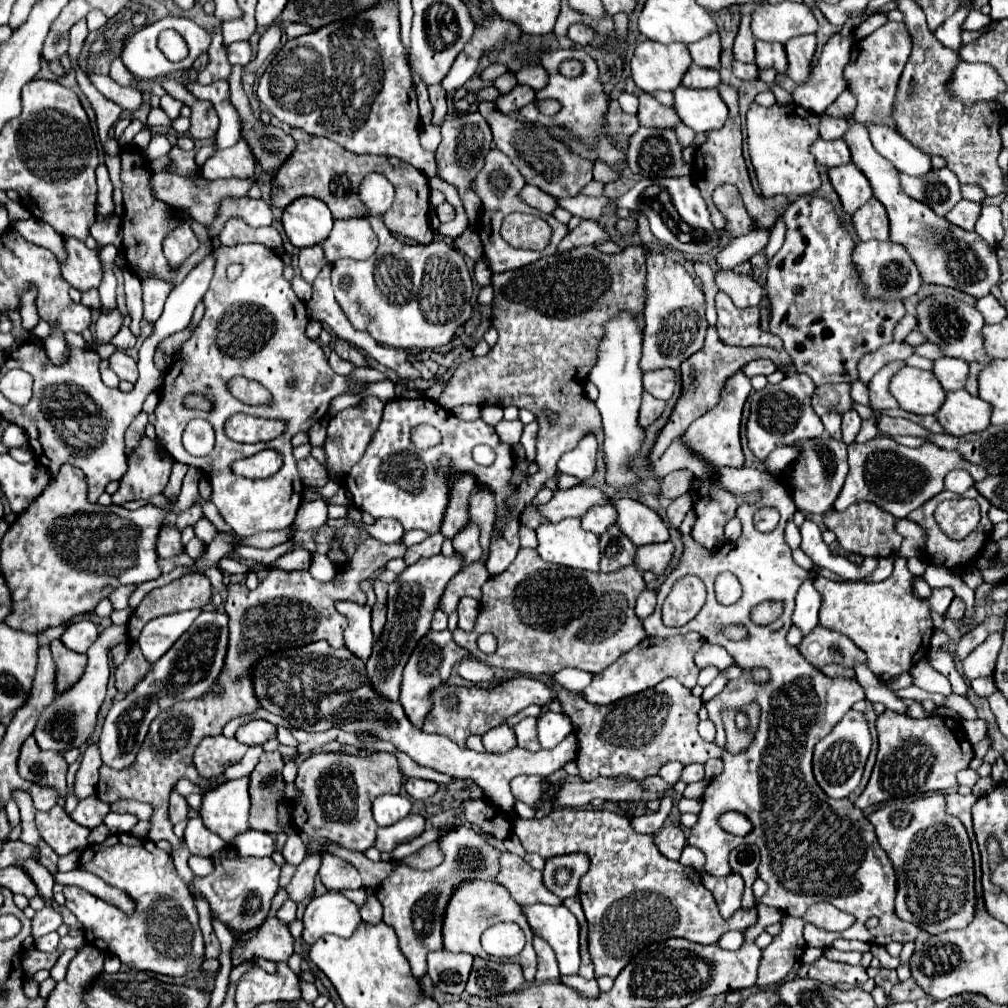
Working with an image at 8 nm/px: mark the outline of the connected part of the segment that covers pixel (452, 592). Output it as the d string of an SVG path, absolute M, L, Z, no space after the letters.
M474 562L472 566L462 568L462 572L458 572L450 584L446 586L442 598L440 598L440 608L450 616L456 608L456 602L462 596L470 596L474 600L480 602L482 598L482 584L490 578L486 566L482 562Z

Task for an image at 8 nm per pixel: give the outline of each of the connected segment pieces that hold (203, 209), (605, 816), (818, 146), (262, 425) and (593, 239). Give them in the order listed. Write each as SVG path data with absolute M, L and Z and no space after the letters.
M160 172L160 174L154 174L152 176L152 188L154 188L154 194L170 204L170 206L178 206L182 210L188 210L190 216L200 222L200 224L206 224L210 226L216 216L218 216L218 208L220 208L220 202L224 198L244 198L248 196L248 190L256 184L254 178L224 178L224 180L214 180L214 182L208 182L208 180L202 180L202 178L186 178L186 176L178 176L174 172Z
M572 808L572 810L552 810L544 818L516 818L514 834L520 838L526 852L536 852L544 860L552 856L562 856L568 852L582 852L590 858L590 868L580 880L580 902L584 902L584 914L588 920L590 930L590 956L594 962L596 976L610 976L616 978L618 972L642 950L642 944L664 942L668 938L686 938L696 944L716 944L716 940L728 930L746 930L756 922L756 908L752 910L736 910L730 920L724 920L718 912L714 896L706 892L702 886L702 876L680 862L664 858L652 834L636 834L630 826L630 820L624 814L608 812L608 810L586 810L586 808Z
M818 136L814 140L814 144L810 146L810 152L816 158L816 162L820 162L828 168L842 166L842 164L850 162L850 150L844 140L822 140Z
M236 414L226 422L226 434L236 442L264 442L282 434L286 424L282 420L264 420L246 414Z
M580 220L580 224L574 230L570 230L566 234L566 238L558 244L558 252L568 252L572 248L588 246L588 244L598 246L598 244L608 242L608 240L610 240L610 236L600 224L596 224L592 220Z

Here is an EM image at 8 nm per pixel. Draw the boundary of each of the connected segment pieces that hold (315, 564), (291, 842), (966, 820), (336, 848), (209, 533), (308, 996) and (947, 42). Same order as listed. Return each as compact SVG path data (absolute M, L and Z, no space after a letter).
M312 552L312 562L310 562L308 572L310 572L316 580L332 580L332 578L334 578L334 564L328 560L326 554Z
M290 834L285 843L282 855L286 862L298 866L306 856L306 846L299 834Z
M958 792L946 794L946 812L952 814L952 816L958 816L962 820L962 824L966 826L970 836L972 836L972 814L970 814L970 808L974 806L976 800L978 798L974 794L968 794L968 796L962 796Z
M329 840L326 841L320 850L321 852L329 852L336 855L352 864L360 872L362 887L365 889L375 889L376 886L378 887L382 880L388 877L398 865L398 861L393 861L393 867L391 862L379 861L376 863L368 859L362 852L348 850Z
M200 518L196 524L194 524L194 532L196 532L196 536L202 540L202 542L212 542L212 538L218 534L218 530L216 530L216 526L208 520L208 518Z
M300 976L300 988L302 996L301 998L308 1002L309 1004L313 1004L313 1002L319 996L319 992L314 983L306 983L302 977Z
M962 8L958 10L954 16L950 16L944 24L940 24L934 32L934 36L948 48L952 48L955 52L960 51L960 32L962 32L962 22L966 20L968 10Z

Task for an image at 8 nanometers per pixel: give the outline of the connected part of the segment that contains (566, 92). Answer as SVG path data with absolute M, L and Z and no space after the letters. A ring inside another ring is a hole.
M570 48L570 50L552 50L552 52L544 52L540 56L542 66L548 70L550 74L550 82L544 90L540 90L540 98L538 100L558 100L562 104L560 112L556 112L554 116L546 116L540 110L536 110L536 102L530 102L528 106L524 106L520 110L522 118L528 122L540 122L544 126L566 126L576 138L582 138L586 144L590 144L592 150L596 150L596 156L604 162L624 162L626 156L622 156L622 152L612 144L612 140L606 136L606 110L608 110L608 96L602 90L602 82L598 80L598 66L592 60L592 56L582 50L582 48ZM576 58L578 62L582 62L584 72L582 76L576 78L566 78L560 74L560 64L564 60L572 60Z

